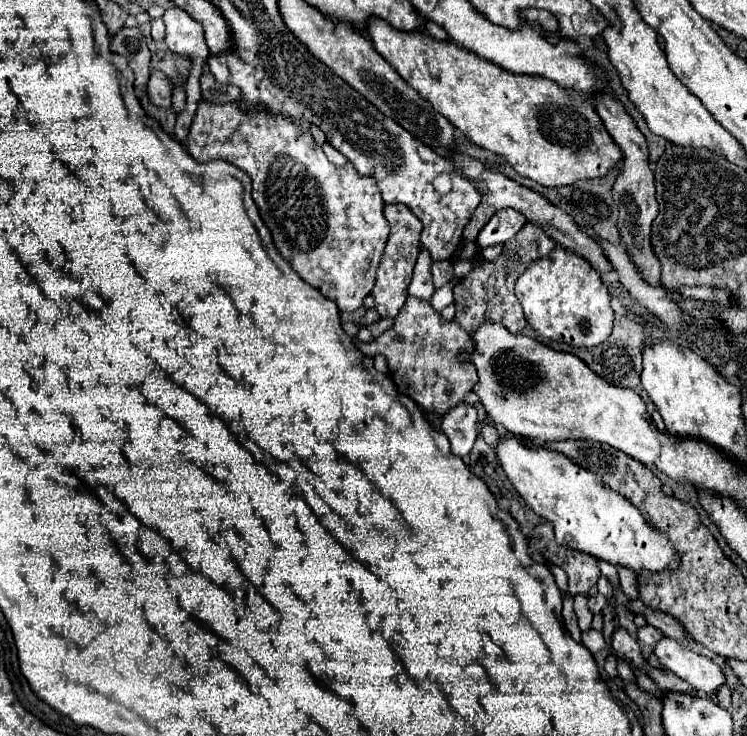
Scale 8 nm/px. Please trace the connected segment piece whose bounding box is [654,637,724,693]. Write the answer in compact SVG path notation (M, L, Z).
M662 637L654 647L654 655L666 669L686 679L694 689L710 693L724 683L724 675L718 665L714 665L708 657L688 651L672 637Z

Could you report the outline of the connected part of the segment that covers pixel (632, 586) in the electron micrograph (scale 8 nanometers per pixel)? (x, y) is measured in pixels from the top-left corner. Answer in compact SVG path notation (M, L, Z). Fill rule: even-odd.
M618 567L618 581L620 581L620 587L624 591L626 597L638 597L638 587L636 587L636 573L632 573L630 569L626 567Z

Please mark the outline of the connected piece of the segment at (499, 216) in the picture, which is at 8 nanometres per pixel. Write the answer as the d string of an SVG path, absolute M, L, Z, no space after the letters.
M500 209L492 219L480 229L480 235L476 237L478 247L490 247L498 243L510 241L522 227L526 219L516 209Z

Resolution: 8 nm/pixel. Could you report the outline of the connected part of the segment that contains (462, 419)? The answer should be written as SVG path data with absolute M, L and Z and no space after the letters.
M460 403L448 415L442 417L440 427L446 433L454 455L458 455L462 459L468 457L468 453L476 441L476 435L478 435L476 423L478 423L476 409L466 403Z

